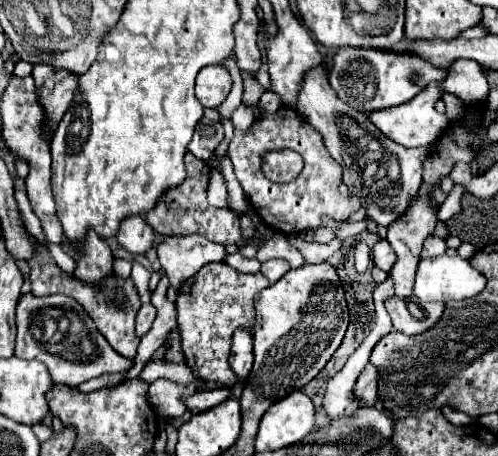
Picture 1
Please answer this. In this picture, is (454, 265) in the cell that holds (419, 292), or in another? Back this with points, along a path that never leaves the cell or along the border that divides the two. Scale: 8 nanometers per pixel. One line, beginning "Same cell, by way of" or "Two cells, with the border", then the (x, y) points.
Same cell, by way of (438, 275)

